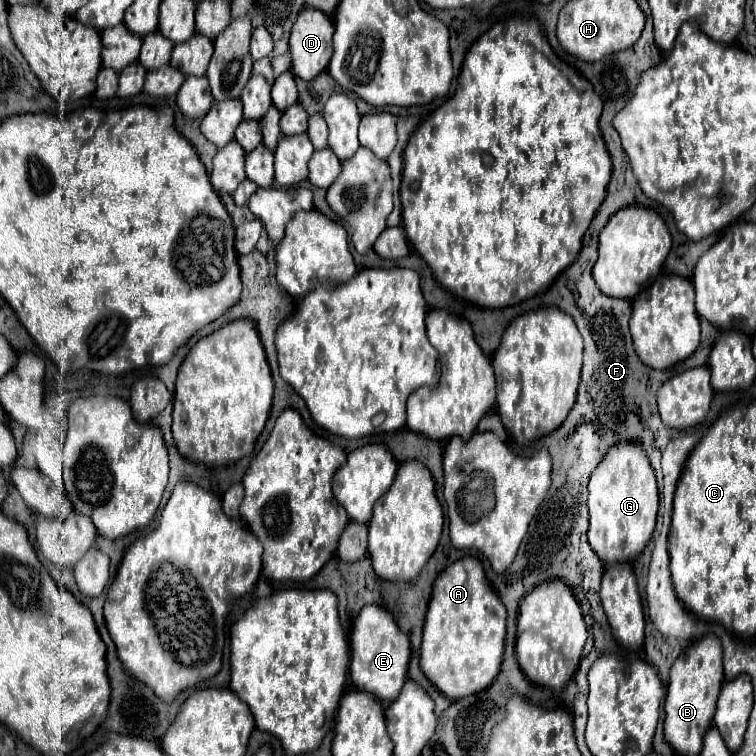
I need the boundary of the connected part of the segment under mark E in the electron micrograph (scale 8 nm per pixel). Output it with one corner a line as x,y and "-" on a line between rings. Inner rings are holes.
363,606
361,612
353,620
351,630
351,666
349,676
357,690
373,694
377,700
393,702
405,680
407,680
407,666
409,666
409,638
399,630
391,612
381,606

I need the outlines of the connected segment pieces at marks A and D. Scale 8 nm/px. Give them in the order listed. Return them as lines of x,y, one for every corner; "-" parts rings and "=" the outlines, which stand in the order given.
467,556
449,564
435,580
423,626
421,670
449,698
459,700
479,694
491,686
501,670
505,650
507,610
489,586
483,566
=
315,8
301,10
297,16
289,40
293,66
291,70
301,80
315,80
323,70
327,70
333,56
333,22

